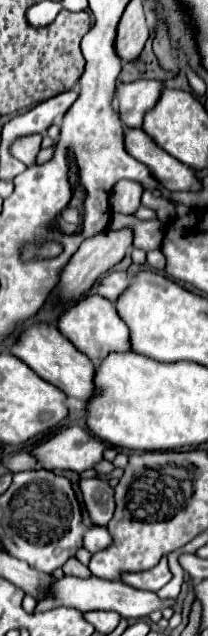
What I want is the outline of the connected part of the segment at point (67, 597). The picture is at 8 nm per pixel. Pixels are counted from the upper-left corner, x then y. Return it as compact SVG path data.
M64 576L62 580L56 580L52 586L52 598L46 598L42 602L36 604L34 612L44 612L50 610L54 606L70 606L70 608L78 608L82 612L88 610L112 610L118 612L122 618L144 618L156 610L164 610L164 608L174 608L176 600L164 600L160 598L156 592L144 592L144 590L134 590L124 582L110 582L110 580L100 580L100 578L74 578L74 576Z

